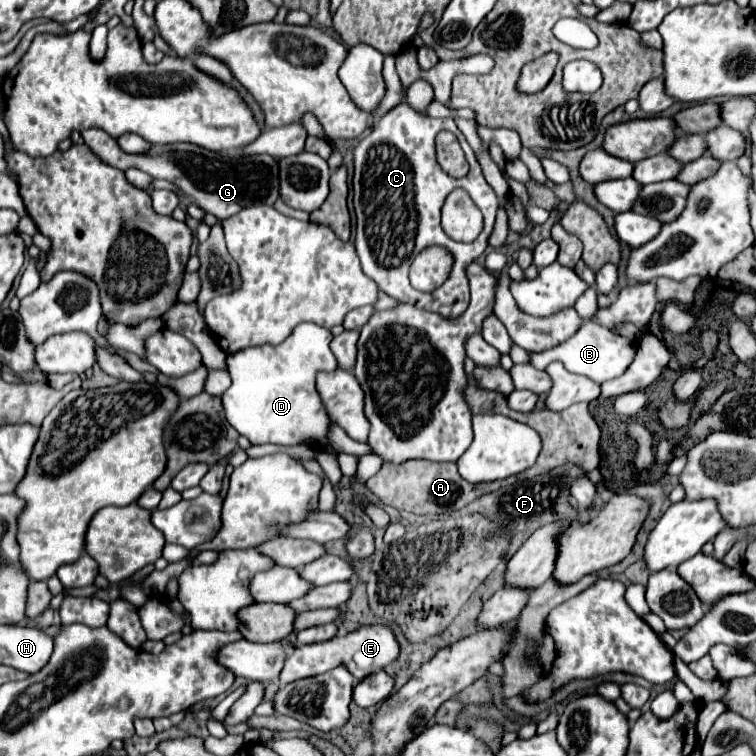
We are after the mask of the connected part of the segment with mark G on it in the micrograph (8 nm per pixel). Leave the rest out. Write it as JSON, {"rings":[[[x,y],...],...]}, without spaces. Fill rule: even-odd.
{"rings":[[[84,129],[82,139],[92,149],[92,153],[96,153],[96,157],[100,157],[110,167],[116,167],[120,171],[136,167],[156,179],[176,183],[184,191],[184,195],[188,195],[206,213],[216,215],[220,221],[252,205],[274,205],[276,199],[280,197],[280,185],[278,185],[280,159],[266,153],[226,157],[192,143],[172,143],[172,145],[152,143],[146,153],[124,153],[118,147],[116,139],[112,139],[102,129]]]}

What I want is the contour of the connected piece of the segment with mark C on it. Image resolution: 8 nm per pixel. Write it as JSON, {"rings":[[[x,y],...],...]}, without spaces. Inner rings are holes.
{"rings":[[[408,103],[396,105],[396,109],[380,117],[372,131],[354,147],[352,189],[356,213],[354,247],[362,261],[362,271],[396,301],[416,305],[418,309],[432,311],[442,317],[460,317],[470,303],[470,289],[468,279],[464,277],[464,265],[478,259],[486,251],[488,235],[492,233],[494,217],[498,211],[498,197],[486,183],[476,155],[456,123],[452,119],[432,119],[424,113],[414,111]],[[442,129],[454,133],[462,151],[466,153],[470,171],[462,179],[446,175],[436,161],[434,137]],[[454,189],[464,189],[484,215],[484,229],[472,243],[452,241],[440,227],[440,209],[444,205],[444,199]],[[430,243],[442,243],[454,257],[454,263],[452,273],[444,281],[444,285],[440,285],[432,293],[422,293],[412,289],[412,285],[408,283],[408,269],[412,259]]]}

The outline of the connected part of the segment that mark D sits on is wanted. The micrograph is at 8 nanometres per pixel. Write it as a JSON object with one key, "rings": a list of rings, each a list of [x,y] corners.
{"rings":[[[300,323],[286,341],[276,347],[252,347],[228,355],[232,385],[222,395],[226,421],[252,445],[318,445],[334,453],[326,443],[328,415],[314,387],[320,369],[336,369],[336,357],[330,351],[332,333],[320,325]]]}

